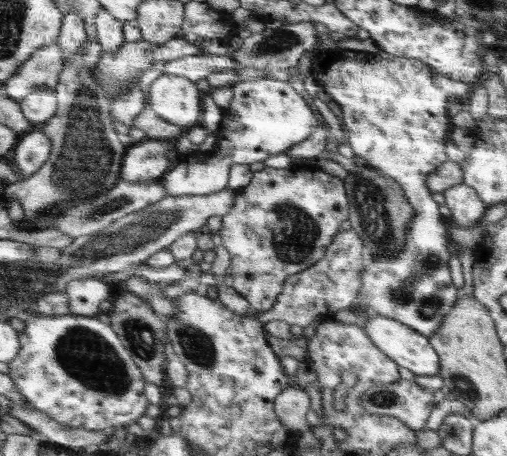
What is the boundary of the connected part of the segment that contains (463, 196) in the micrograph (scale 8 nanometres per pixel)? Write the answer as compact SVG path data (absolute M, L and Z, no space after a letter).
M465 183L451 186L442 192L445 203L451 211L451 222L463 228L475 226L484 216L489 205L484 203L479 195Z

